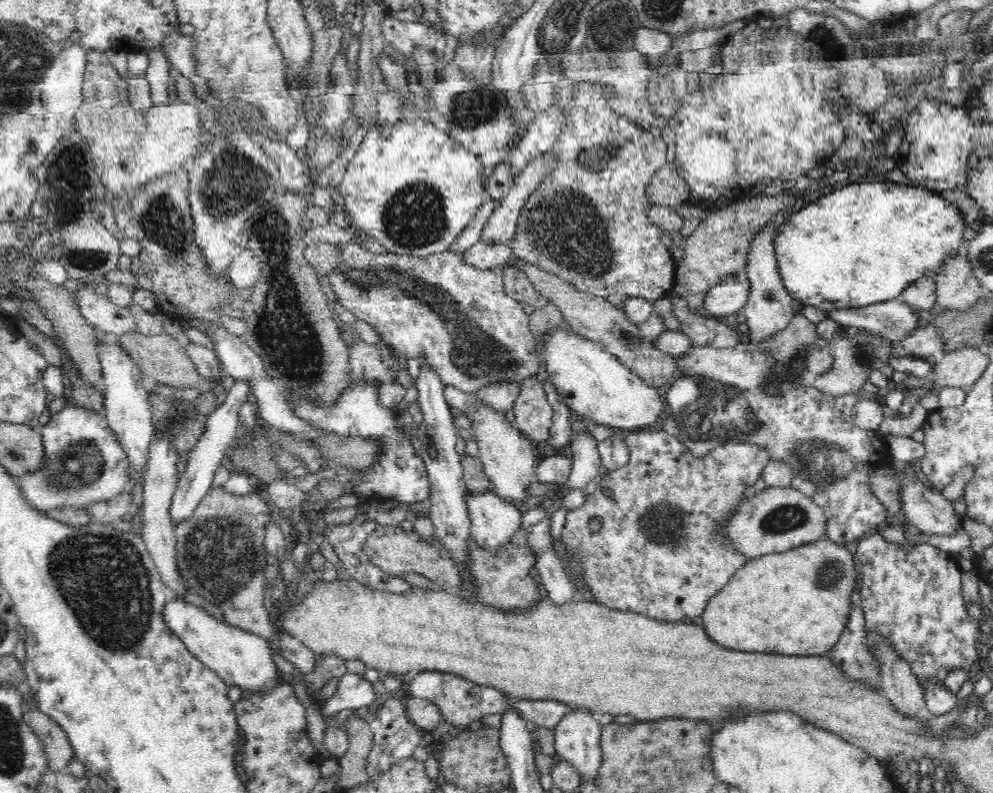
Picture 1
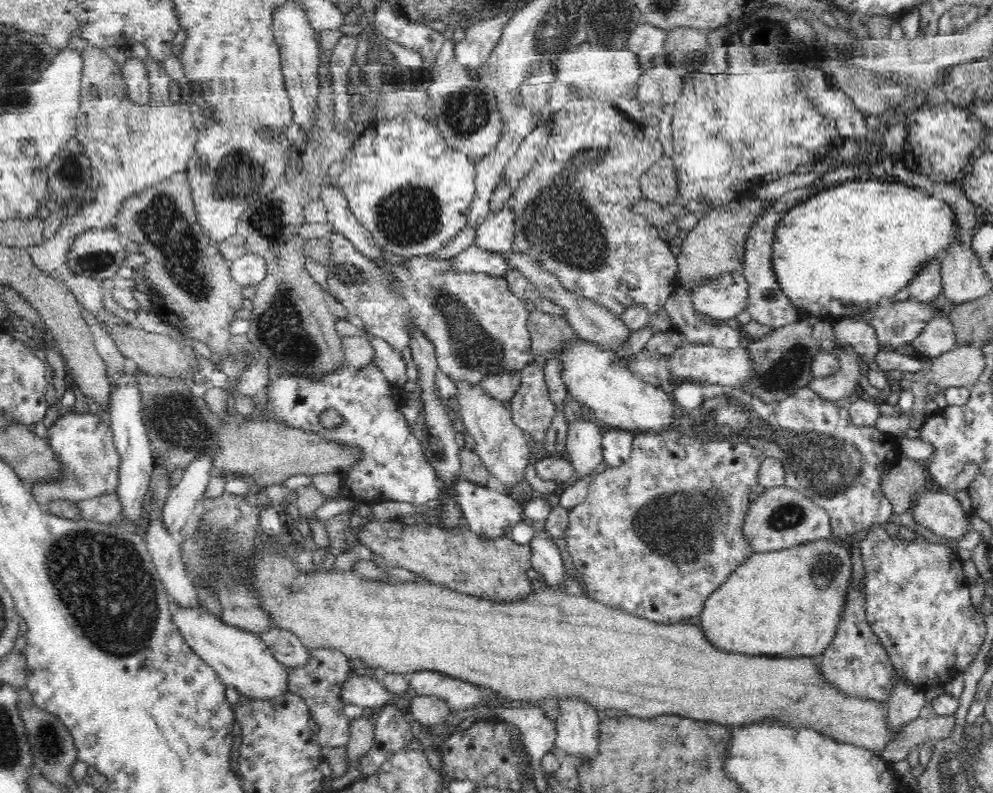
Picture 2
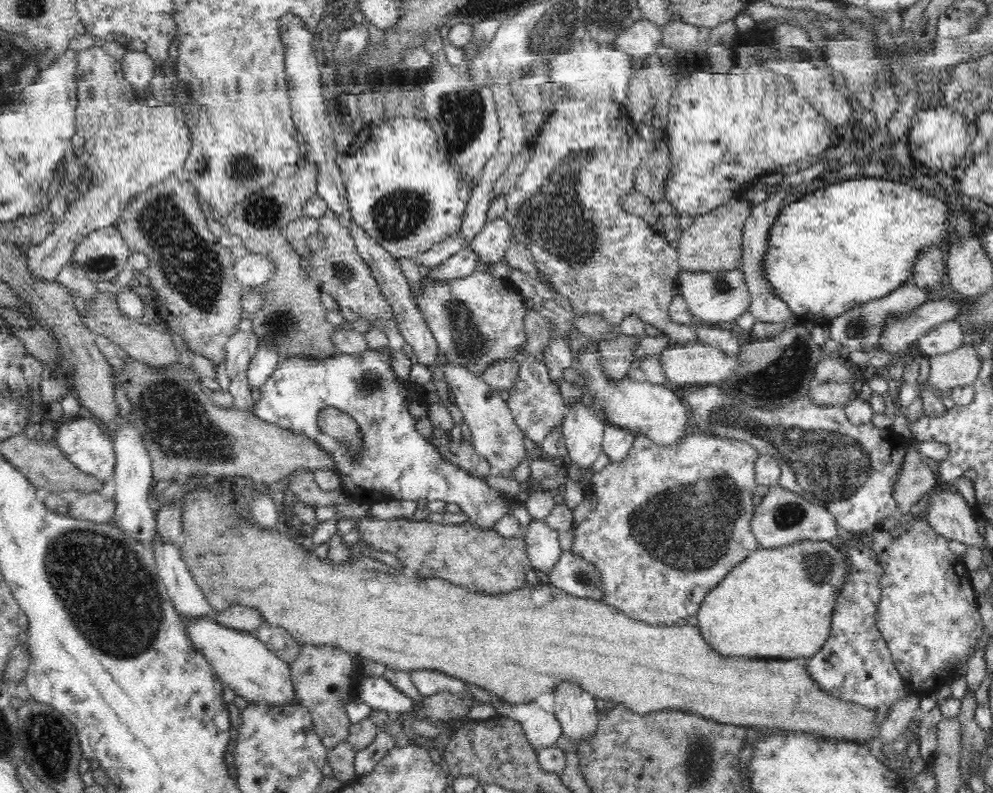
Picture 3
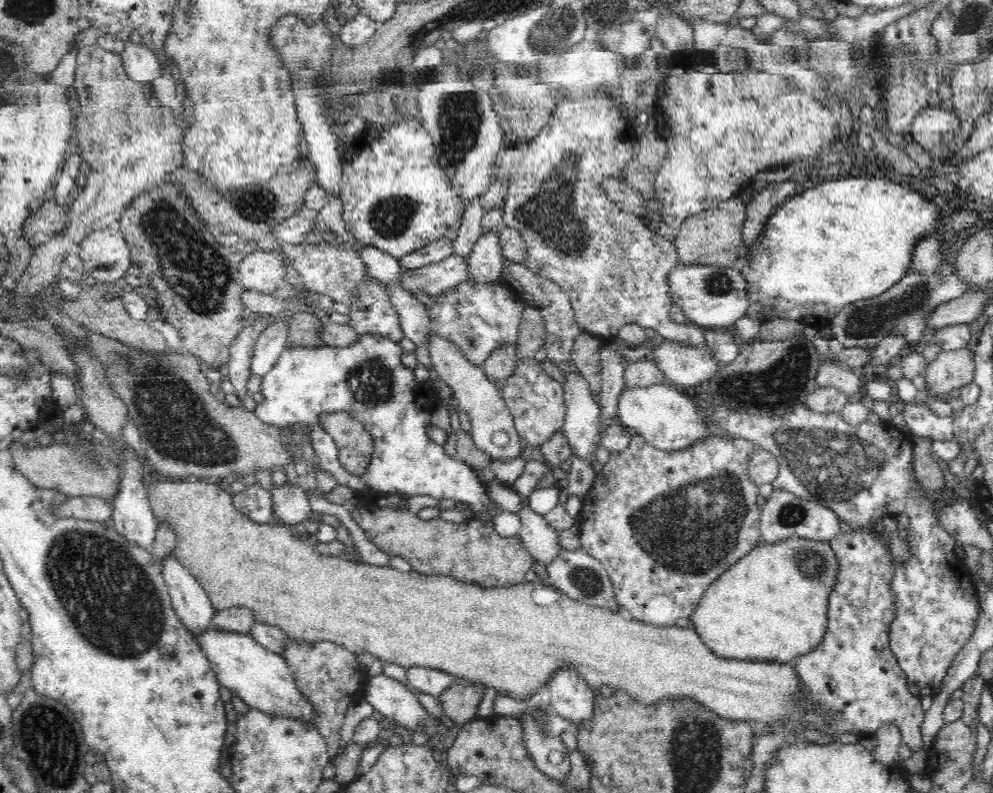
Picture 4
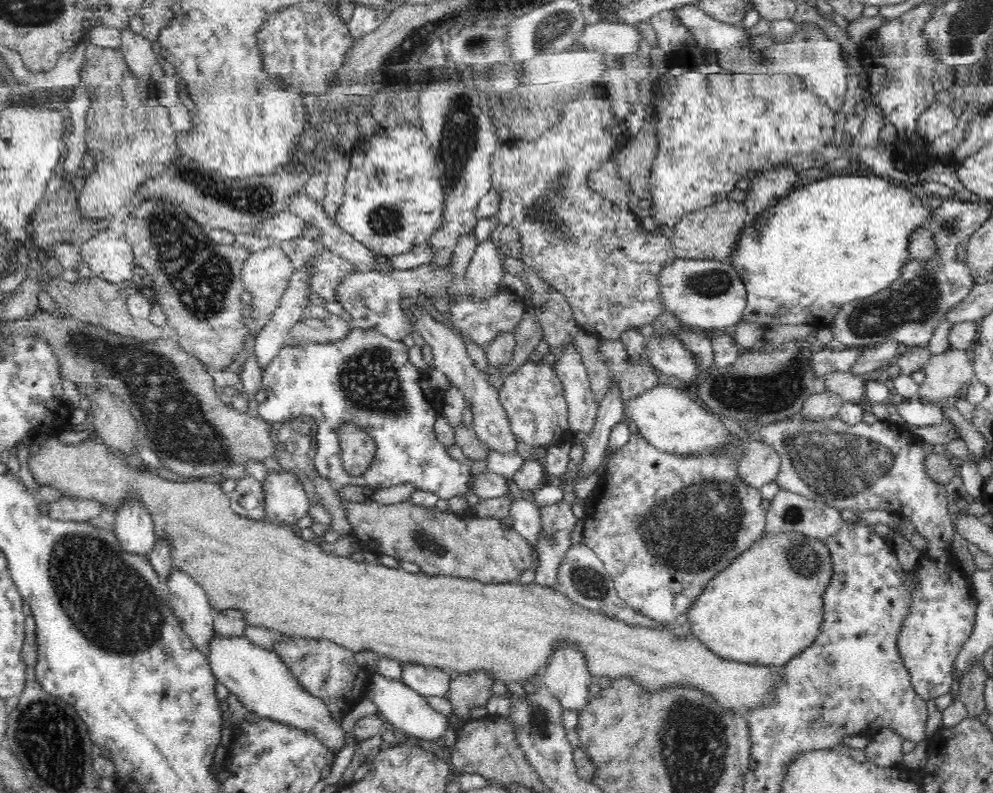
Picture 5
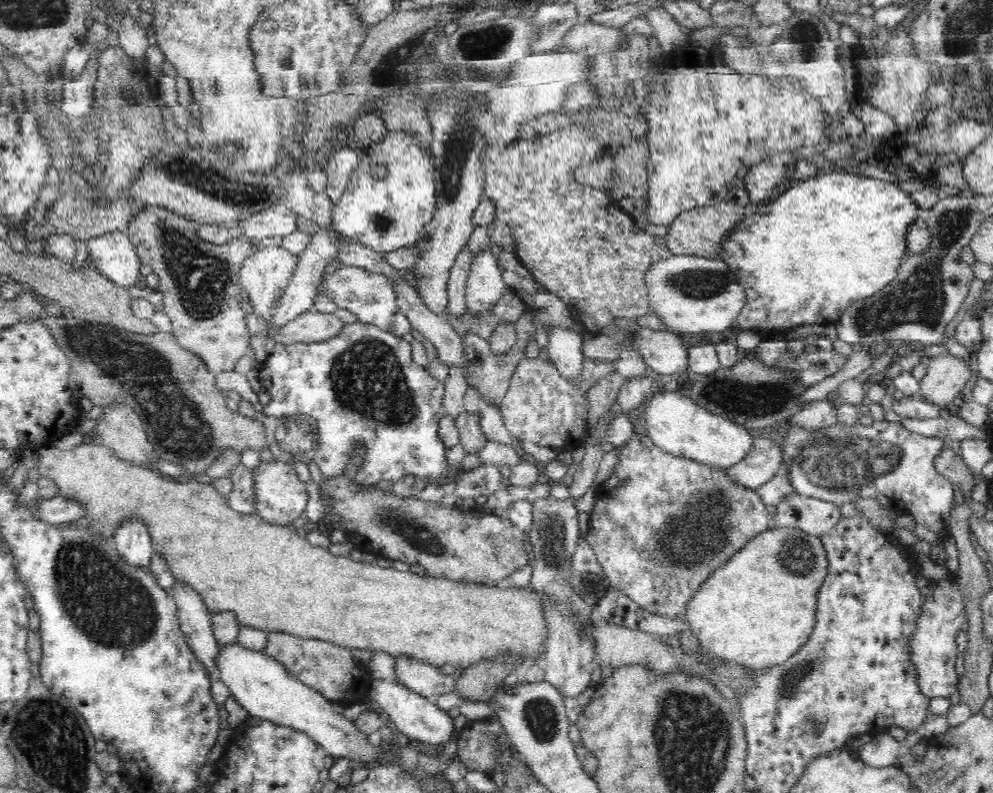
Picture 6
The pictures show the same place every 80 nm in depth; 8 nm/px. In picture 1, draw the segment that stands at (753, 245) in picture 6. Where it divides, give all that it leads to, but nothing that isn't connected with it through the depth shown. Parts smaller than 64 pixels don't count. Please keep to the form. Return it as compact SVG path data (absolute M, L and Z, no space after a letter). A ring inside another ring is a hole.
M891 180L884 182L866 182L866 184L850 184L842 190L836 190L834 188L829 192L822 195L814 203L810 203L809 206L802 207L800 212L793 211L788 215L787 220L780 230L780 236L775 240L775 255L778 260L778 267L780 270L780 277L786 287L786 290L791 294L792 298L800 300L803 305L811 304L820 308L820 310L836 310L838 308L860 308L862 306L873 305L879 302L886 302L890 299L895 299L906 287L914 285L918 280L922 278L935 278L938 274L938 270L942 268L942 264L948 260L948 257L953 257L960 249L960 246L964 244L964 232L968 226L968 222L964 221L964 215L958 209L958 206L946 198L942 197L938 192L930 191L922 187L916 187L908 184L897 185Z

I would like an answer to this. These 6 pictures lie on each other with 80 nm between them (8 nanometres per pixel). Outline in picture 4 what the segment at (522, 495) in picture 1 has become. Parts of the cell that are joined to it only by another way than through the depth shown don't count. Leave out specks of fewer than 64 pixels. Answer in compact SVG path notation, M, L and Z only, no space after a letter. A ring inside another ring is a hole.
M432 330L432 340L430 340L430 359L444 384L450 386L454 391L453 396L458 400L459 410L464 410L468 415L471 424L469 430L476 448L490 455L491 460L500 462L510 462L514 458L522 456L524 442L515 429L514 419L510 409L505 404L501 395L501 387L489 381L483 369L472 365L468 359L464 358L460 350L449 340L443 340L436 331ZM504 432L508 436L508 442L504 446L498 446L492 438L494 434Z

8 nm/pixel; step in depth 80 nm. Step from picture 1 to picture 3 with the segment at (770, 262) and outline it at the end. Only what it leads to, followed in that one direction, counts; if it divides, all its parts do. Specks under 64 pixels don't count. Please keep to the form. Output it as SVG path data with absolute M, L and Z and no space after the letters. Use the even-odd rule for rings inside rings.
M780 188L777 193L774 193L766 201L759 201L754 205L752 216L750 216L750 220L744 226L740 270L746 278L751 296L748 311L753 314L754 320L760 322L794 324L800 321L800 318L789 309L786 302L777 296L772 285L768 283L768 279L766 279L766 265L764 265L764 257L766 251L768 251L768 246L770 246L770 232L772 226L774 226L774 222L778 220L781 210L786 204L786 194L788 194L788 190Z

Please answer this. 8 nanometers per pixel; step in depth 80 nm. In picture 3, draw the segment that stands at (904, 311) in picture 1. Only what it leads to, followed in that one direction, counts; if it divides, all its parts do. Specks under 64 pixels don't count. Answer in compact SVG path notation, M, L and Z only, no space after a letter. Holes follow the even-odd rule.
M951 297L940 301L928 300L904 314L890 314L882 324L879 348L888 353L903 354L913 351L916 340L946 322L960 318L962 306L954 304Z

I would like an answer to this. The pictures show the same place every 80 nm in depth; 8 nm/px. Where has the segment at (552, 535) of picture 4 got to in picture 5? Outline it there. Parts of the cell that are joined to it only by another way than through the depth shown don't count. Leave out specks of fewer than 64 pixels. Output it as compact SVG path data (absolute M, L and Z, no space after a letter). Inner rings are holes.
M522 499L510 504L508 511L515 519L515 530L530 543L532 549L538 546L539 535L543 532L540 509L530 499Z

